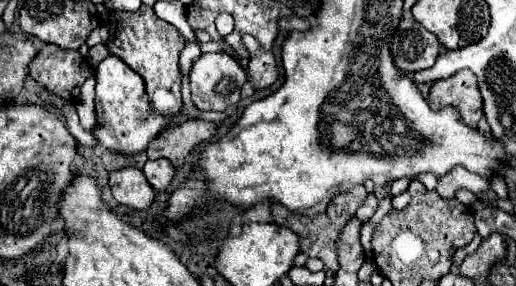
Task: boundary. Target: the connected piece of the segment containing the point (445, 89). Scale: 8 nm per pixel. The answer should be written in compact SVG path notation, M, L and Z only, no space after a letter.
M459 70L449 78L433 82L429 92L429 106L433 106L433 110L453 106L459 110L461 122L477 128L483 116L483 100L477 88L475 74L469 70Z

